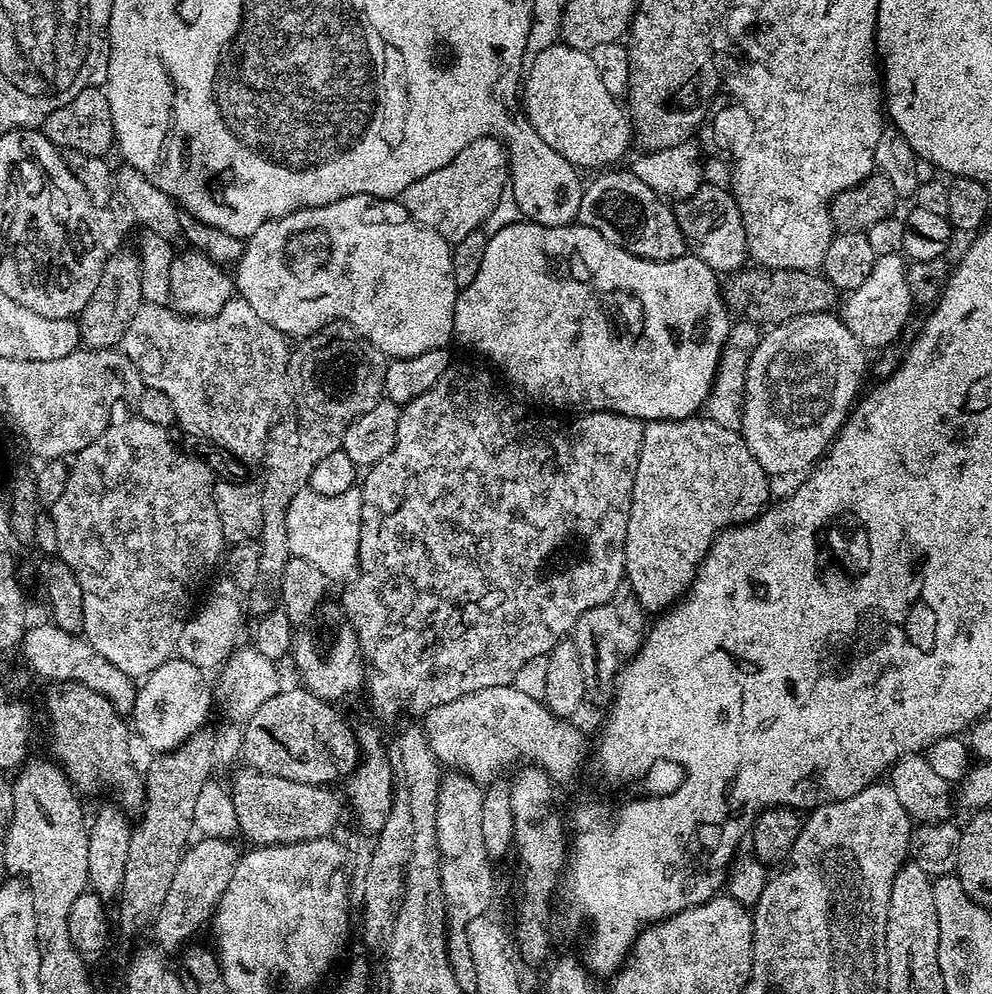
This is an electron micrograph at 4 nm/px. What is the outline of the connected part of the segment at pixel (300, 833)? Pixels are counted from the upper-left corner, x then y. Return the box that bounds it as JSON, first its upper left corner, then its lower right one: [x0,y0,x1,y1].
[230,766,346,846]

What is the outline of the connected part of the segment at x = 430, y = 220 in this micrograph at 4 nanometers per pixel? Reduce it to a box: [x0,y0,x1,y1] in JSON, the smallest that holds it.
[402,136,509,246]

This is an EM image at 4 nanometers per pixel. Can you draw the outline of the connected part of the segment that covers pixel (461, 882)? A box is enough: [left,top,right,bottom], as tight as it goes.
[436,770,496,926]

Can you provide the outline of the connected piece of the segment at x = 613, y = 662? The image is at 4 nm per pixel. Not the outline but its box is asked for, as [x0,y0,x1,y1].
[570,582,646,706]

